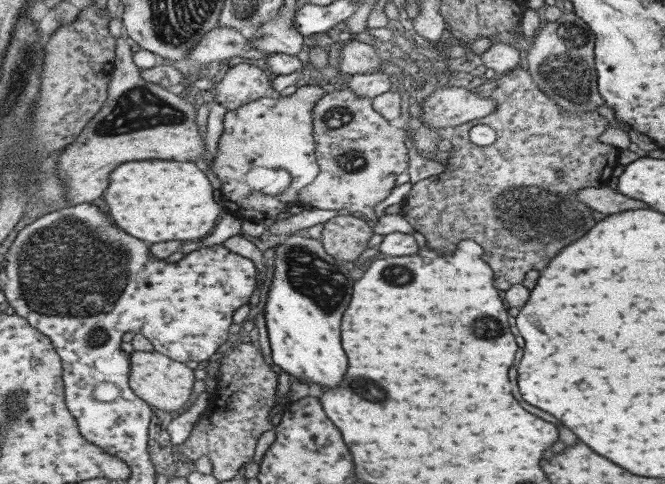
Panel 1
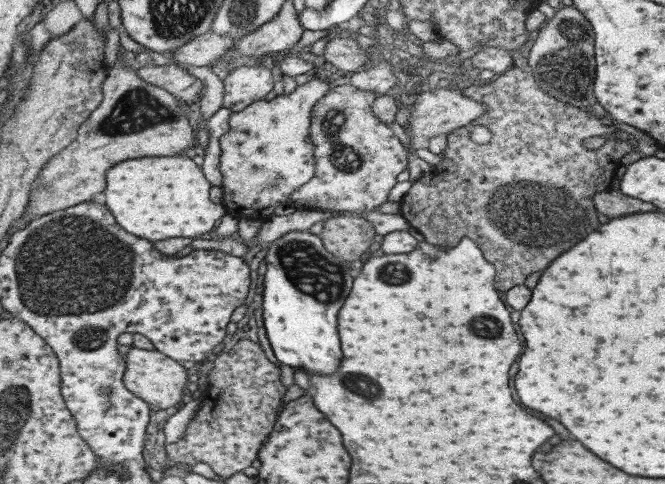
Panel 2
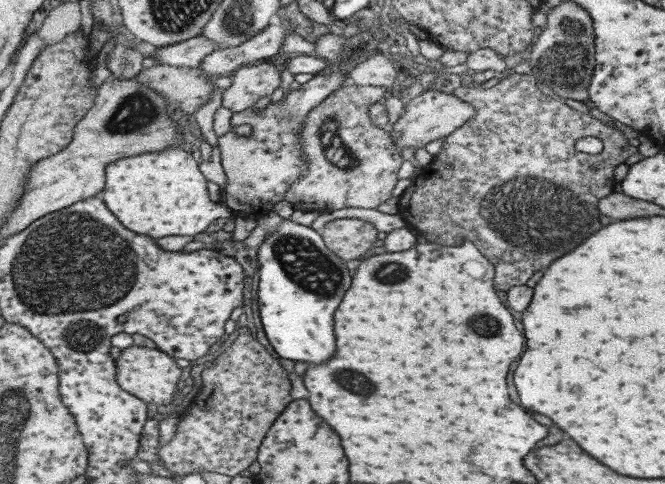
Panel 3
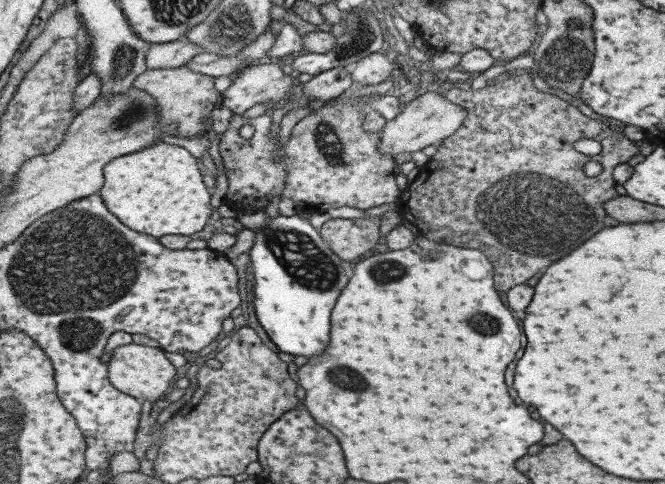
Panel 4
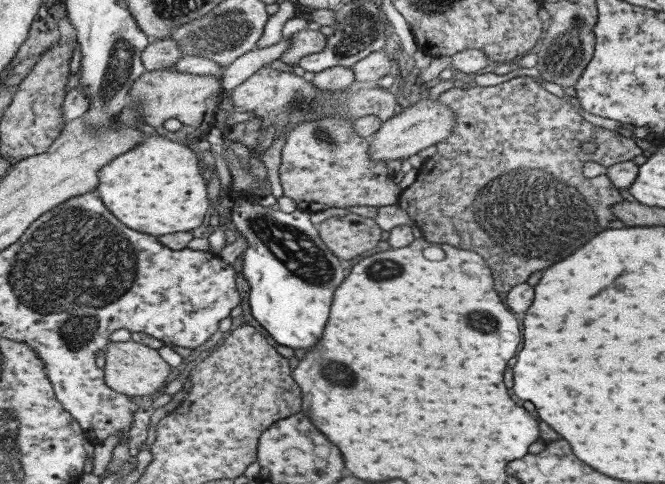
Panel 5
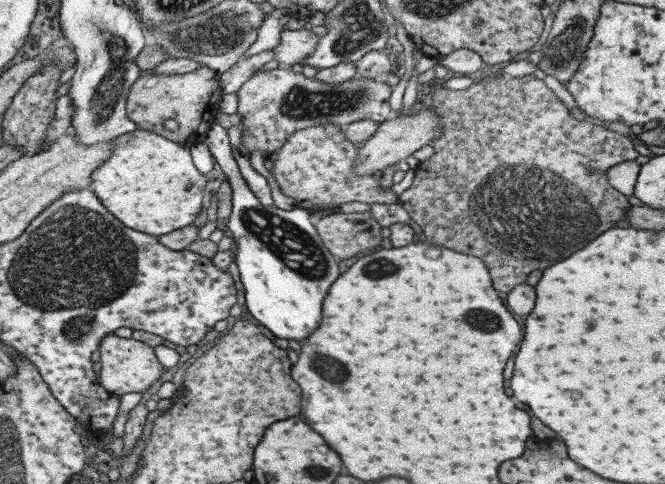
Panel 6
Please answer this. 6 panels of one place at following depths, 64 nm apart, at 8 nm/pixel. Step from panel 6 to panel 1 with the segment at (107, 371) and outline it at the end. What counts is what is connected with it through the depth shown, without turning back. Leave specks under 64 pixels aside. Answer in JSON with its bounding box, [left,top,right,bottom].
[128,351,195,412]

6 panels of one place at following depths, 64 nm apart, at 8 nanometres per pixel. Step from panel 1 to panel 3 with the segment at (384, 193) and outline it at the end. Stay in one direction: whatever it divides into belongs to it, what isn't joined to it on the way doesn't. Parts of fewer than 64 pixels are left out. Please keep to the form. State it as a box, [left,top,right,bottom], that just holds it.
[284,83,401,212]

